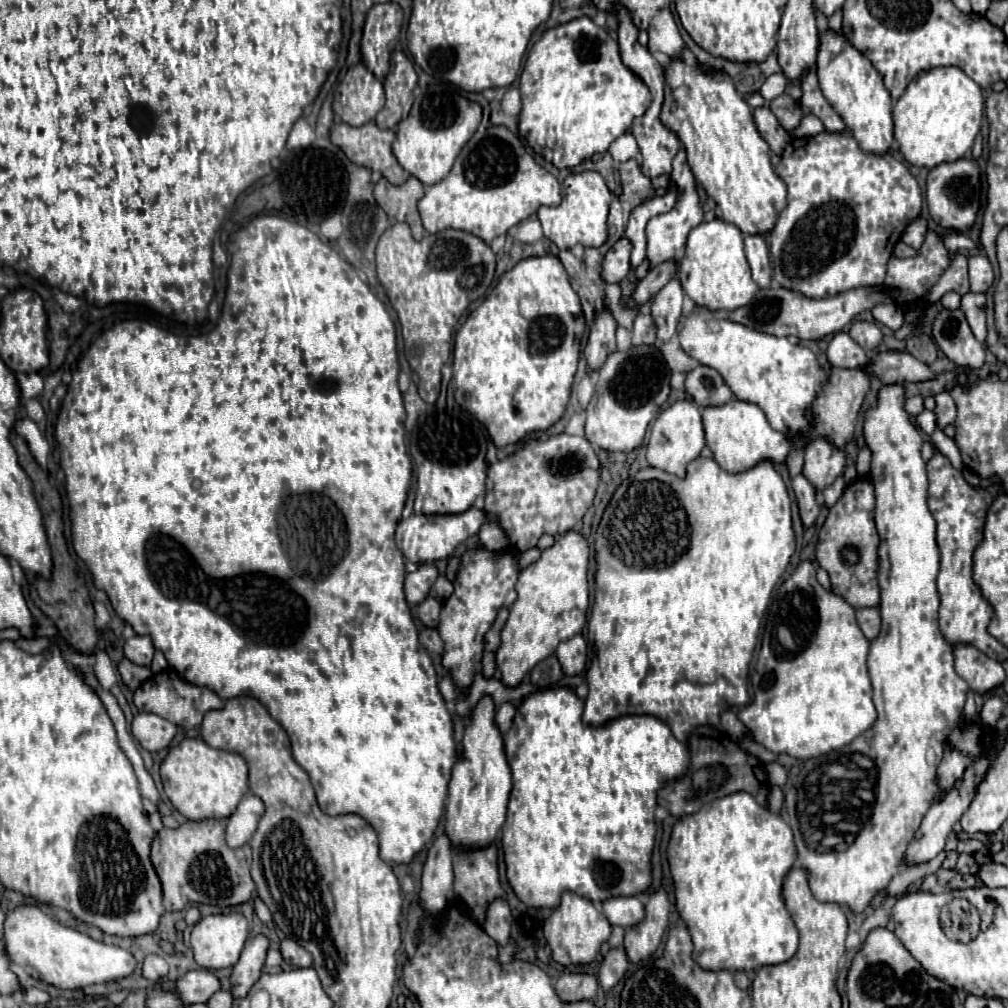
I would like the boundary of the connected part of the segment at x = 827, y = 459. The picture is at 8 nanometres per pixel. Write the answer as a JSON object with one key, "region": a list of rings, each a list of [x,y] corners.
{"region":[[[821,437],[813,439],[811,445],[805,449],[803,477],[817,491],[823,491],[835,481],[835,477],[843,475],[843,467],[845,467],[845,453],[837,447],[831,447]]]}

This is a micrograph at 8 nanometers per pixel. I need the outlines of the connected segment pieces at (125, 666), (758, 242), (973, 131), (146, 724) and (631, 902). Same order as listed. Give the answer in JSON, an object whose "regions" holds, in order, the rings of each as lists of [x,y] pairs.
{"regions":[[[[123,659],[119,663],[119,673],[123,677],[123,683],[129,687],[129,689],[137,689],[139,683],[147,681],[151,677],[151,671],[149,667],[141,667],[141,665],[135,665],[131,663],[129,659]]],[[[743,235],[745,237],[745,255],[753,271],[753,279],[761,289],[771,287],[771,263],[769,249],[761,235]]],[[[933,67],[919,73],[893,105],[895,141],[899,153],[917,167],[961,159],[973,145],[983,119],[985,99],[981,87],[959,67]]],[[[139,713],[139,715],[135,715],[135,719],[131,723],[133,737],[141,743],[143,749],[147,749],[151,753],[169,747],[169,743],[175,737],[175,731],[177,731],[177,727],[171,721],[155,715],[155,713]]],[[[617,897],[603,903],[603,915],[611,925],[633,927],[645,919],[645,907],[637,897]]]]}

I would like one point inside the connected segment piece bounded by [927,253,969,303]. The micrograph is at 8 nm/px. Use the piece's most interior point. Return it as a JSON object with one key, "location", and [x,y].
{"location":[955,279]}

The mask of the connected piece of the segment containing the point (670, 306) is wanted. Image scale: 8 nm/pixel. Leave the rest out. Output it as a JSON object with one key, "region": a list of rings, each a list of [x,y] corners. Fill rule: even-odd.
{"region":[[[671,279],[655,295],[651,305],[651,317],[653,317],[657,341],[667,343],[677,333],[677,325],[681,317],[681,301],[683,301],[683,289],[677,279]]]}

